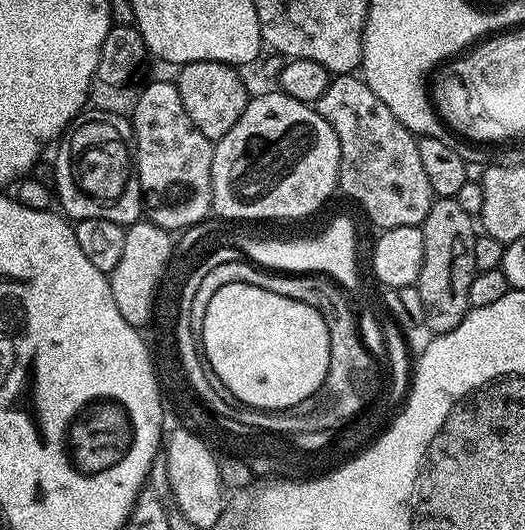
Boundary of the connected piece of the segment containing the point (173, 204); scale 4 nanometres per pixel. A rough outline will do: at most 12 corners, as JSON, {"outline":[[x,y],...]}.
{"outline":[[178,86],[129,112],[146,218],[182,232],[212,214],[212,140]]}

